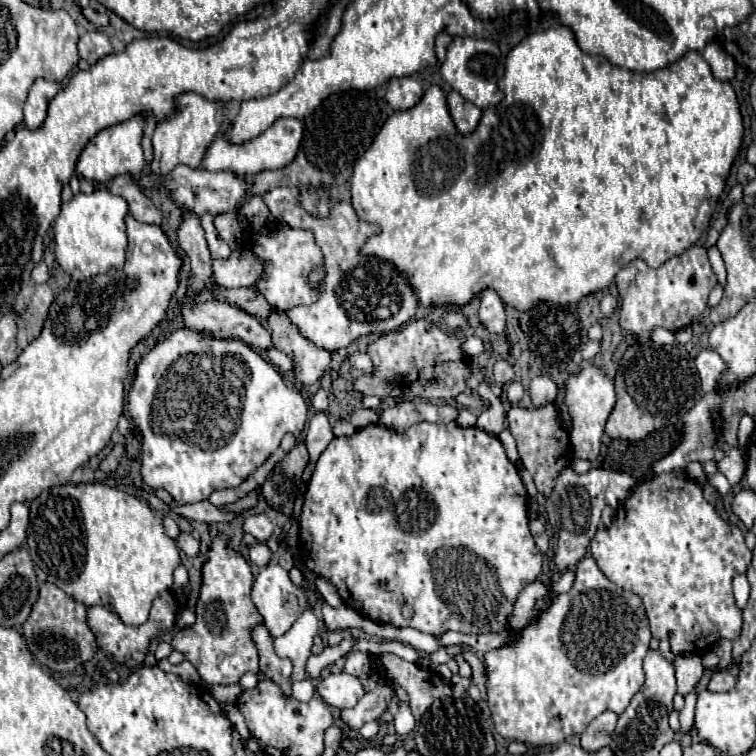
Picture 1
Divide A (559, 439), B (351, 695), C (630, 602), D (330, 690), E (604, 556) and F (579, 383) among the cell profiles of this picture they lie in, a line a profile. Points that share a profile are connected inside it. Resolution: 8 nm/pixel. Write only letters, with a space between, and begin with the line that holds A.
A
B D
C
E
F

